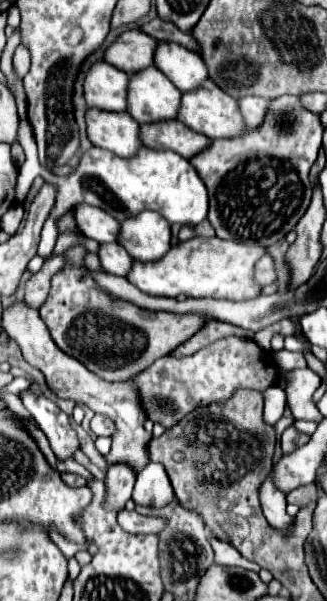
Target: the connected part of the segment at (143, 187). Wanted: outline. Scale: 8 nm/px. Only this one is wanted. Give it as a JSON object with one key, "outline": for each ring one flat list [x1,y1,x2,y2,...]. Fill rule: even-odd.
{"outline":[[91,147,87,153,83,153,79,165,75,171,67,177,59,175,45,175,45,181,51,185,57,185,57,197,55,205,49,213,49,219,43,225,41,231,41,243,37,255,47,259,53,253,59,229,57,221,75,205,89,203,95,207,105,209,109,215,113,215,119,223,135,217,137,213,151,209,161,213,171,225,173,223,201,223,207,217,207,189,203,181,199,179,197,171,191,167,189,161,183,157,177,157,177,153,157,153,153,149,141,149,137,151,137,157,123,159,107,149]]}

